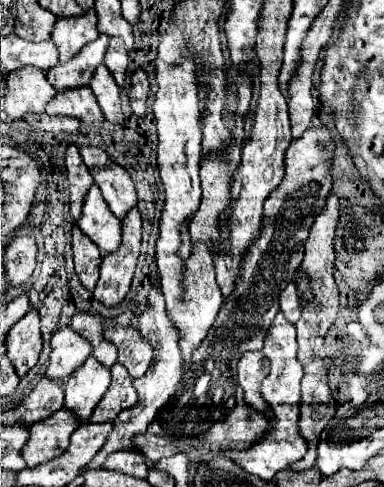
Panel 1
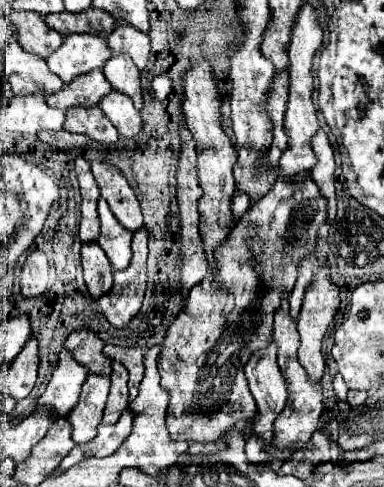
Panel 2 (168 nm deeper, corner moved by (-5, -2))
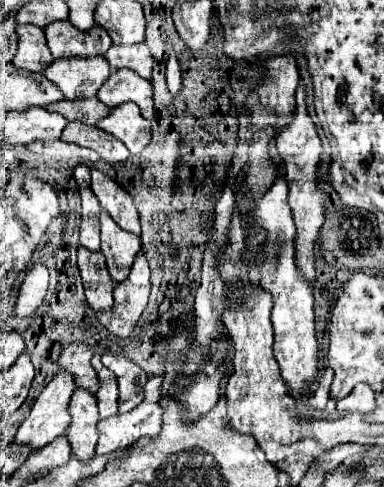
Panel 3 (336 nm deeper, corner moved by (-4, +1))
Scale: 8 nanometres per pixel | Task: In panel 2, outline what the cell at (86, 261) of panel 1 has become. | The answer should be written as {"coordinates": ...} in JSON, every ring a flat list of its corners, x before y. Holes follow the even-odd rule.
{"coordinates":[[83,245,81,263,83,263,83,273,85,273,89,295,93,299,107,295,113,287,113,271,103,249,99,245]]}

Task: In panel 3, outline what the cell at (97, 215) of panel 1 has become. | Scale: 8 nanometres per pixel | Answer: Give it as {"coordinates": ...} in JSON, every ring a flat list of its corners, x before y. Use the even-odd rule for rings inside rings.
{"coordinates":[[106,210,100,212,100,226,102,226,102,254,106,256,108,272,116,284,124,282,138,256,138,250,142,248,142,242,138,236,118,228,116,222,108,218]]}

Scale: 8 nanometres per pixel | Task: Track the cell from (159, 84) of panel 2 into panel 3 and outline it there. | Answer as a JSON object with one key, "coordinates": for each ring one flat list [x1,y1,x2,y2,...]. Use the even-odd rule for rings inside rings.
{"coordinates":[[174,54,168,58,168,64,166,64,166,82,168,82,168,90,172,94,176,94,180,90,180,84,182,84,180,64,178,64,178,60,176,60]]}

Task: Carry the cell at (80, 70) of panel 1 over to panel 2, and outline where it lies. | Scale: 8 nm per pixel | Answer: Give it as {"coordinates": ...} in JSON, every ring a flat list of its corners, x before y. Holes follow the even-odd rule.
{"coordinates":[[101,71,89,73,87,77,77,77,71,85,65,85,61,91,47,97,47,105,55,109,73,109,73,107,97,107,101,99,111,91,111,83]]}

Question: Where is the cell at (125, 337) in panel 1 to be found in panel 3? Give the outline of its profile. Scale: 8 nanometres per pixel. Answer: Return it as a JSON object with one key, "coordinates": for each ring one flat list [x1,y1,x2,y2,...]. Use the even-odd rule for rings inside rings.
{"coordinates":[[104,354,102,364,112,370,118,378,118,412,130,412,134,406,138,406,144,398,144,384,148,380,146,372,134,364,132,360,124,356,114,356,114,354]]}

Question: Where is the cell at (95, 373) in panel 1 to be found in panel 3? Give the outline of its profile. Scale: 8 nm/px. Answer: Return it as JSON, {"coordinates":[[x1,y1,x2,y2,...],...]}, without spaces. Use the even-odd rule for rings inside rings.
{"coordinates":[[74,390,70,400,70,428,66,438,72,444,72,454,82,460,90,460,94,456,94,446,98,440,98,400,94,394,86,394,86,390]]}

